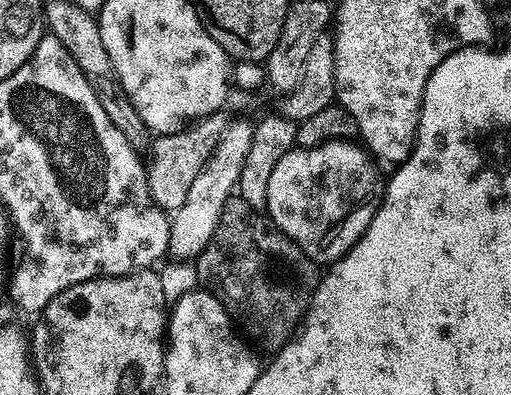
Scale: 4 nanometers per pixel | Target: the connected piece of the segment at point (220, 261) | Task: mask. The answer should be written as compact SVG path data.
M232 195L222 207L213 237L194 266L199 284L216 295L243 332L260 337L264 345L282 347L292 340L318 284L316 262L239 195Z

